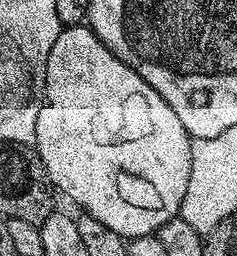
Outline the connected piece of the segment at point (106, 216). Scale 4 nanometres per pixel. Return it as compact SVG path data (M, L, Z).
M87 24L66 25L61 28L58 39L54 39L54 47L50 47L50 59L46 59L44 102L38 111L38 127L34 142L36 154L42 159L53 186L59 192L61 189L74 204L84 208L83 212L87 216L98 219L98 223L106 223L106 227L110 227L110 231L114 231L119 237L151 237L180 212L182 199L186 195L186 183L190 183L192 143L193 138L188 136L186 127L182 127L182 119L178 119L178 115L170 111L166 99L162 99L162 95L158 95L158 91L154 91L154 87L150 87L150 83L146 83L146 79L142 79L138 71L122 63L122 59L118 59L118 55L114 55L114 51L110 51L110 47L106 47L106 43L102 43L102 39L98 39L98 35L94 35L94 31L89 29Z

